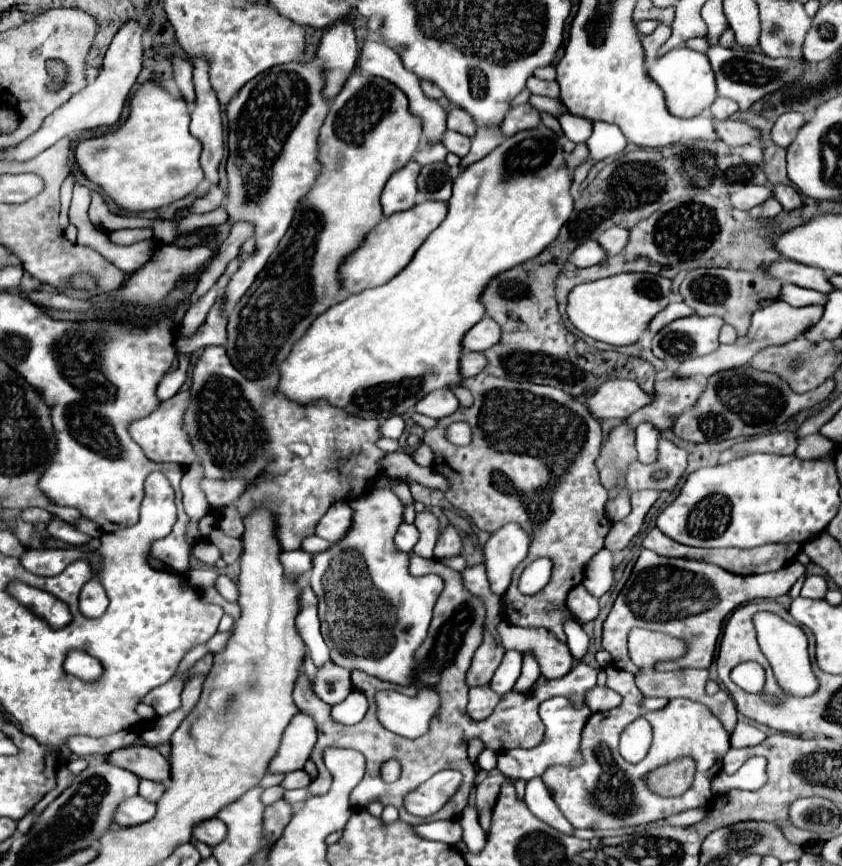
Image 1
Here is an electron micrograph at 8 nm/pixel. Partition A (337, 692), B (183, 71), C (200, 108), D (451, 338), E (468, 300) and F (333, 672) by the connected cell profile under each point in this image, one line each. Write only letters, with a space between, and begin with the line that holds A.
A F
B
C
D E

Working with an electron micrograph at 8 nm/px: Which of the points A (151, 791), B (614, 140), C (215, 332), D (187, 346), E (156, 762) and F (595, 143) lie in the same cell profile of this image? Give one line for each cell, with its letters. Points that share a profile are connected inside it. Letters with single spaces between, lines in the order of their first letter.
A
B F
C D
E

